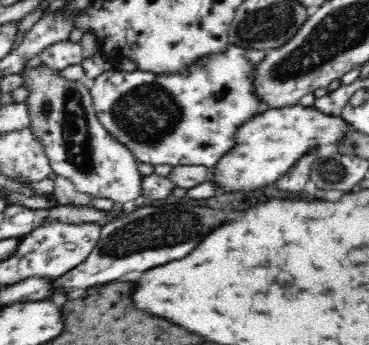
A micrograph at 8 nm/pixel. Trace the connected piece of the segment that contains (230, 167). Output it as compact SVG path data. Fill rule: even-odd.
M295 104L267 109L237 131L235 146L211 168L214 170L211 179L222 191L253 191L262 188L285 176L289 168L293 168L295 162L299 162L306 154L317 153L322 146L344 143L351 131L352 126L341 115L325 114L314 105Z

